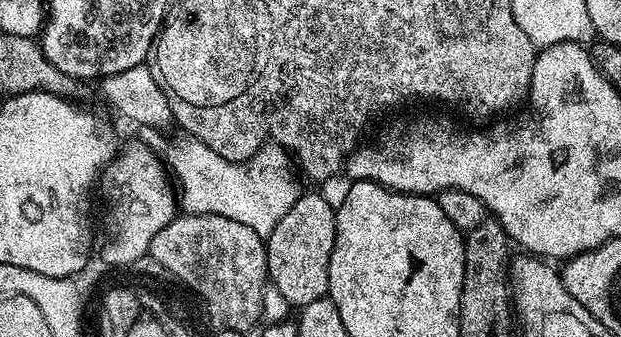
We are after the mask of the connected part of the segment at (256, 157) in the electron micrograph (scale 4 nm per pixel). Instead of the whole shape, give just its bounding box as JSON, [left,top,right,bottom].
[164,136,300,236]

